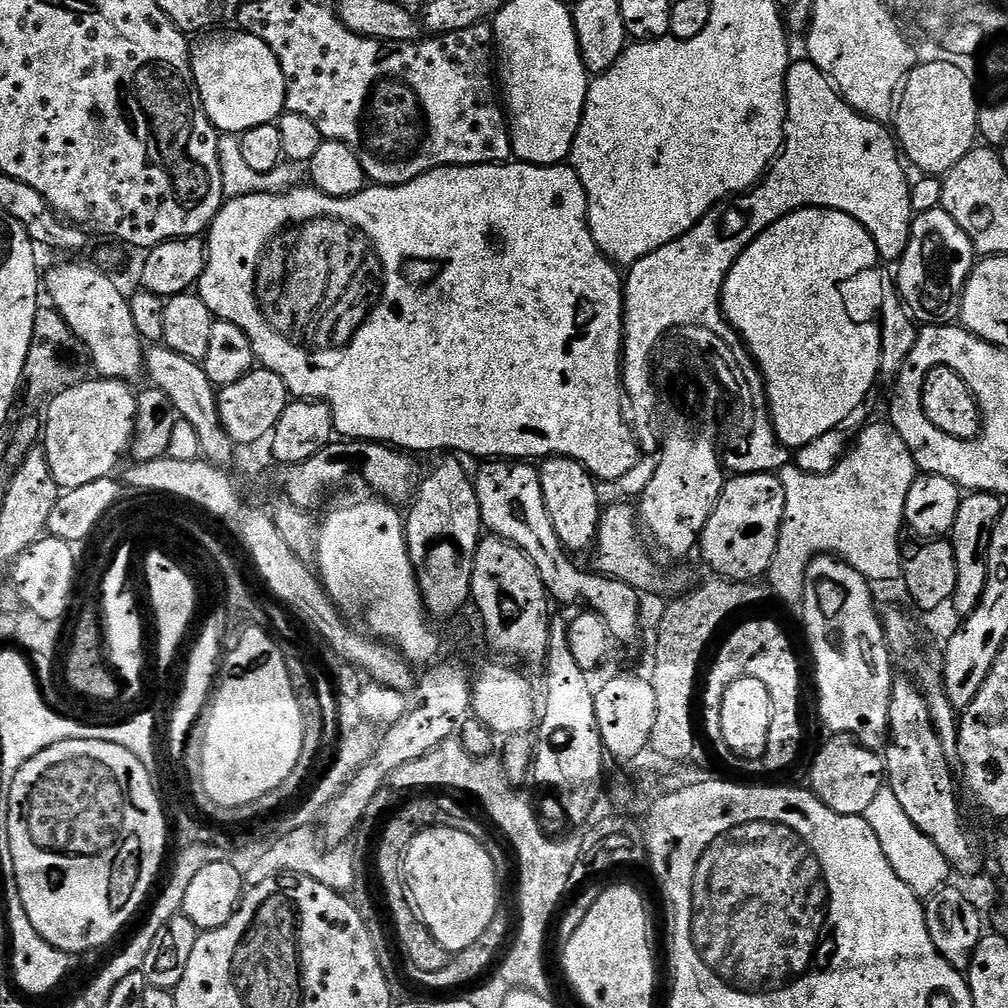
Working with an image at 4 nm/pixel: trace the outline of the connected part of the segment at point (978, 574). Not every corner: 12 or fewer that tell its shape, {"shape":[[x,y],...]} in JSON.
{"shape":[[989,492],[965,495],[950,533],[960,618],[986,590],[990,538],[1004,507]]}

